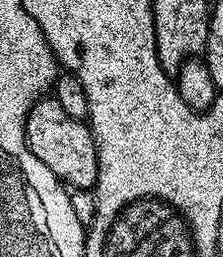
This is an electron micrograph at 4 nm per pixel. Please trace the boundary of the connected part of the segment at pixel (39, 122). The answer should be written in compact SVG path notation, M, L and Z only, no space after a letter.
M42 98L34 104L25 120L25 140L31 154L39 158L70 189L92 189L97 182L97 147L93 130L85 120L76 120L59 106L55 98Z

